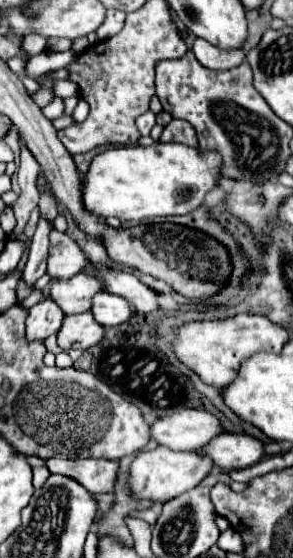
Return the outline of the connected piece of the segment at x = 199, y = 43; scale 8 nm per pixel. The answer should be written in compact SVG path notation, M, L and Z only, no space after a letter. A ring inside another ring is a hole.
M196 38L192 52L202 66L212 68L212 70L230 70L230 68L242 64L242 60L244 60L242 48L224 52L224 48L218 48L218 46L214 48L214 44L210 44L208 40L202 40L202 38Z

